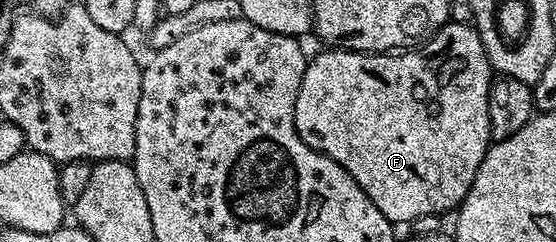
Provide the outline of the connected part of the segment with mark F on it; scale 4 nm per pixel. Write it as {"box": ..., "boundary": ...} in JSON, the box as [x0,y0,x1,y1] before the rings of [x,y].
{"box":[295,23,495,223],"boundary":[[[449,23],[446,24],[443,33],[444,36],[453,37],[454,57],[428,57],[425,53],[417,53],[421,51],[356,53],[350,49],[329,47],[324,50],[326,53],[317,53],[314,57],[312,54],[308,58],[303,83],[299,83],[299,95],[295,99],[295,127],[297,134],[303,139],[303,143],[307,143],[315,151],[327,155],[335,163],[339,163],[339,167],[343,167],[343,171],[347,171],[347,175],[351,175],[351,179],[355,179],[355,183],[359,183],[359,187],[363,187],[363,191],[371,199],[371,203],[375,203],[375,207],[379,207],[379,211],[383,211],[385,218],[394,223],[400,223],[400,221],[411,223],[415,219],[419,219],[419,215],[431,215],[432,213],[445,215],[448,214],[448,209],[456,210],[467,195],[475,175],[480,171],[491,144],[487,99],[489,98],[489,85],[495,79],[495,74],[489,65],[487,51],[483,47],[483,39],[477,34],[476,28],[472,24]]]}

